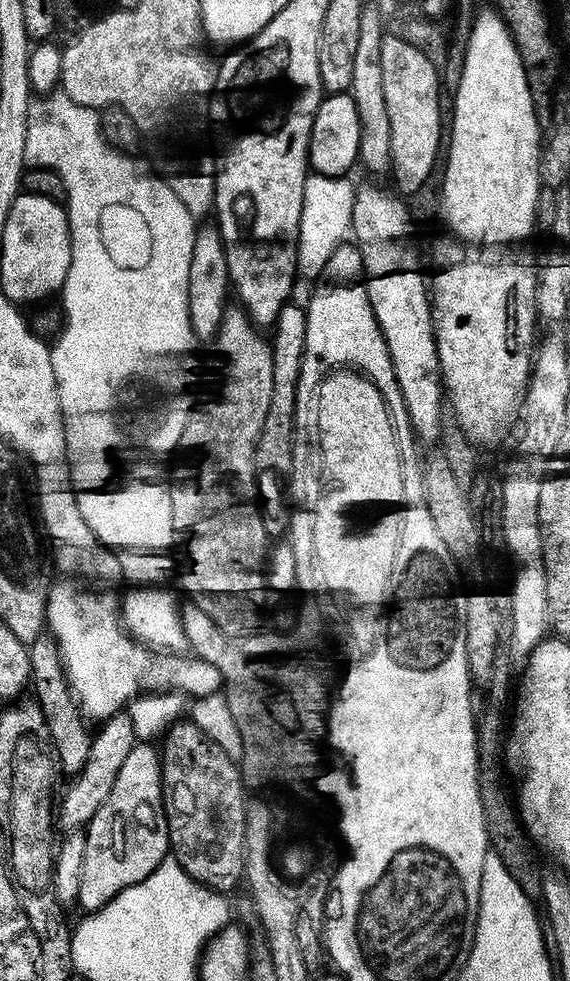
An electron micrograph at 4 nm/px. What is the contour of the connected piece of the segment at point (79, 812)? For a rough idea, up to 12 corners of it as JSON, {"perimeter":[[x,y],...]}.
{"perimeter":[[127,711],[95,729],[86,766],[58,804],[64,830],[83,829],[138,739]]}

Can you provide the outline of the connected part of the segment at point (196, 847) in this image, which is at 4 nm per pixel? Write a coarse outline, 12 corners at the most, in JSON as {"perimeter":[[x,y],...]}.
{"perimeter":[[184,718],[163,737],[171,855],[228,894],[244,876],[245,777]]}

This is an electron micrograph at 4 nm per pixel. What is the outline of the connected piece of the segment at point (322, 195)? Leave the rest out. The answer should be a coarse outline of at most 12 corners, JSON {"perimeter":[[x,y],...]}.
{"perimeter":[[309,174],[291,303],[308,305],[352,227],[354,184]]}

